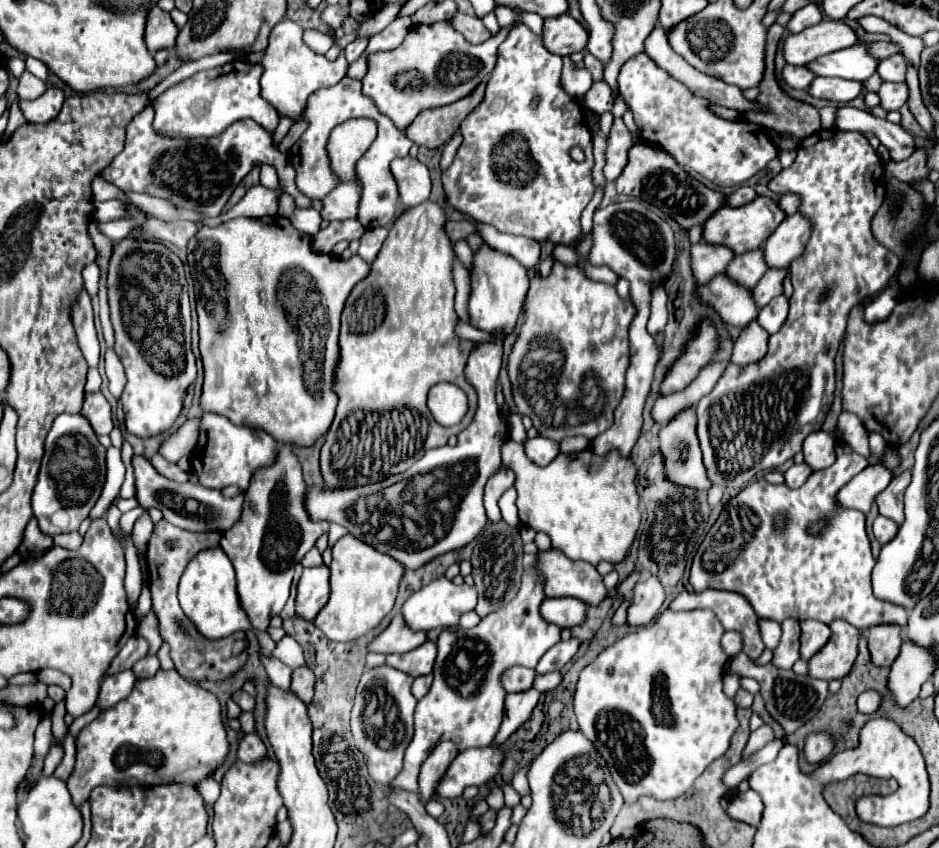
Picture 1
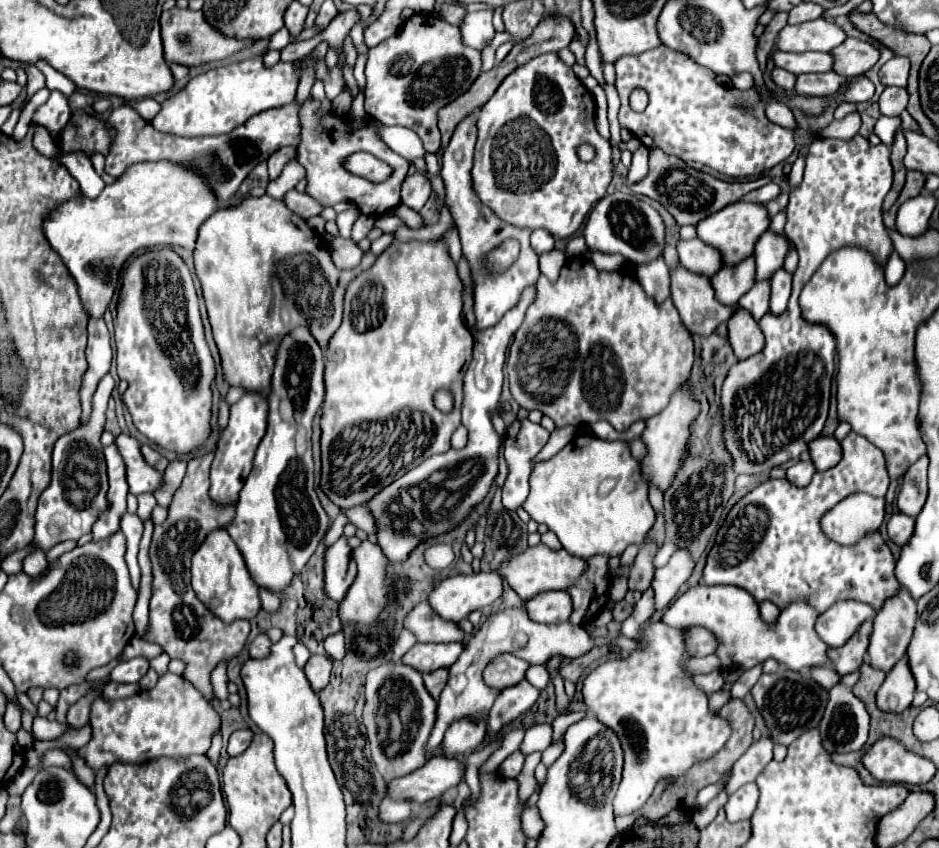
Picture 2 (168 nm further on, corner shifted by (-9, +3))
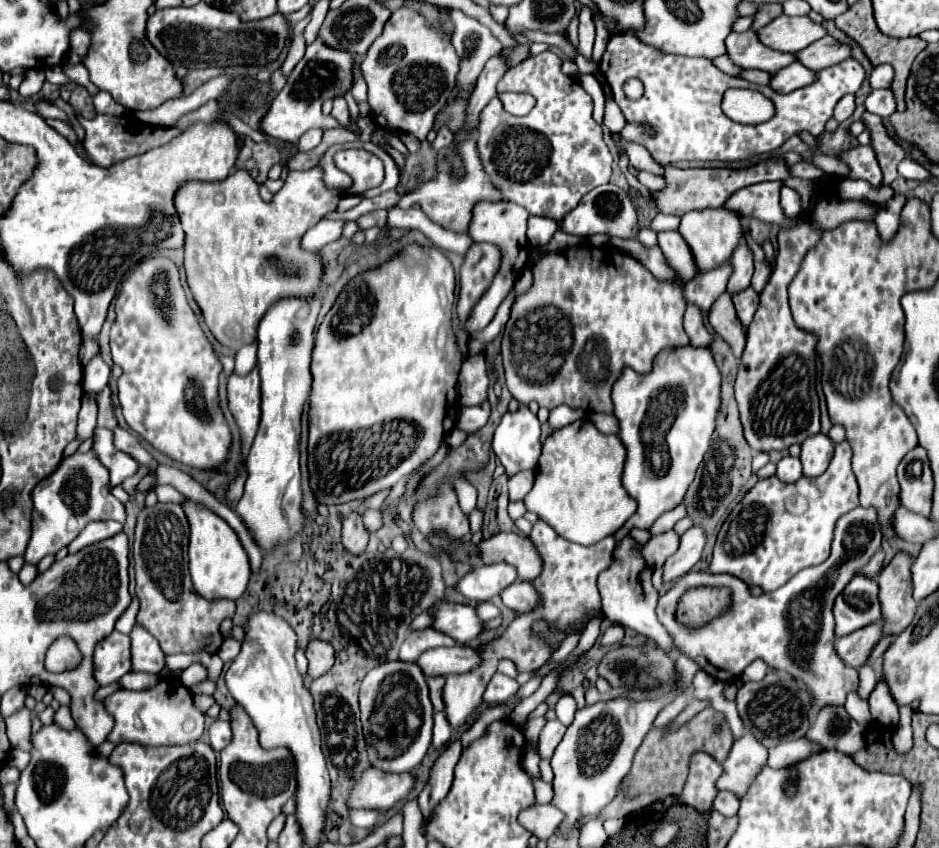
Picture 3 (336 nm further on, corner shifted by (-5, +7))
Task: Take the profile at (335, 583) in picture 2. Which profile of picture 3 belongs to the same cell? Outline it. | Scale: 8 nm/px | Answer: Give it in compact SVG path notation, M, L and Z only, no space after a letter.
M351 513L345 521L343 521L343 533L341 533L341 543L343 549L351 555L361 555L367 547L369 541L369 533L363 527L363 521L357 513Z

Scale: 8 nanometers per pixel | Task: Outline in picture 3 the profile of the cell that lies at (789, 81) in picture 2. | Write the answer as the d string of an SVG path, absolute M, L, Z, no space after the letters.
M759 69L743 71L741 77L751 81L751 83L757 83L757 85L769 85L769 81L771 81L771 73L765 73L765 71L759 71Z

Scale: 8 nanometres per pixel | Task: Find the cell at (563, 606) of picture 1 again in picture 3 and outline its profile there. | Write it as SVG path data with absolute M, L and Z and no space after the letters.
M515 581L513 585L509 585L501 593L501 599L503 599L505 607L509 607L517 613L529 613L541 603L539 591L531 583L525 583L525 581L519 581L519 583Z

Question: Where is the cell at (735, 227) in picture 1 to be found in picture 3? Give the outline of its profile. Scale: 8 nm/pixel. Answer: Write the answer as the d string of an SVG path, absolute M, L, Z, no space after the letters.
M715 207L715 209L701 209L701 211L691 211L681 219L679 231L683 235L683 239L687 241L687 245L691 247L691 253L699 265L699 271L709 271L715 269L723 263L727 263L735 251L735 247L739 245L739 241L745 237L745 229L739 223L739 213L737 211L729 211L725 207Z

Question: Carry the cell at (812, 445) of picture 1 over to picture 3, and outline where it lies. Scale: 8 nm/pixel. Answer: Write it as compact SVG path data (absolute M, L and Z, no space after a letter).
M817 433L809 437L805 443L801 443L801 463L803 463L803 475L817 477L825 473L833 457L833 443L827 435Z

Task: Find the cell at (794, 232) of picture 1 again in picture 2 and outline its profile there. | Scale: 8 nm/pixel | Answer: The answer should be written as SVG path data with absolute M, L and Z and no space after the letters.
M765 231L757 243L755 243L755 281L769 279L771 273L783 267L785 253L789 249L789 239L785 235L775 235L771 231Z

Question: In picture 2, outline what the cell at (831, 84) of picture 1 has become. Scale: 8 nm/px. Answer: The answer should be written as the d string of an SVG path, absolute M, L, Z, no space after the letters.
M803 73L803 75L797 75L795 91L799 95L811 95L811 97L833 95L837 93L843 81L845 77L837 73Z

